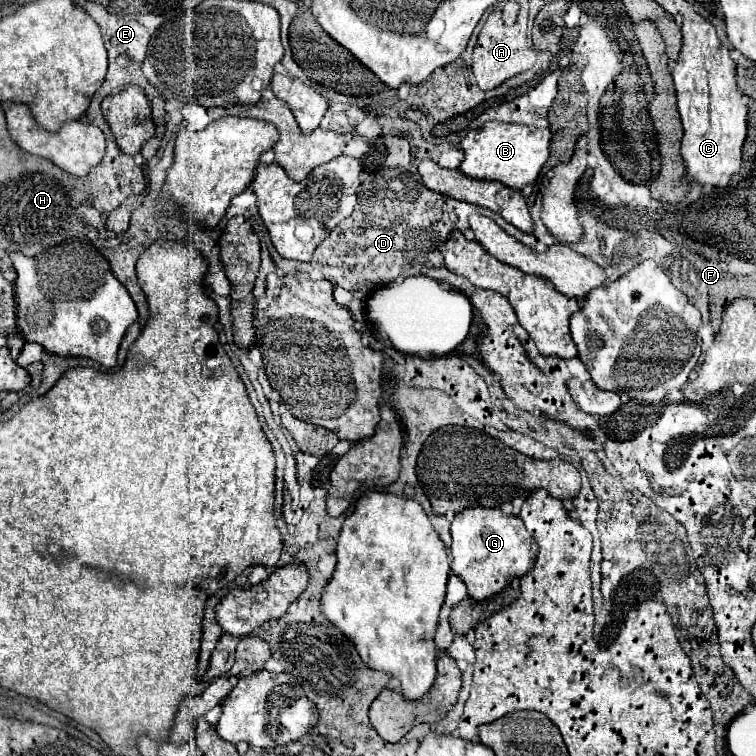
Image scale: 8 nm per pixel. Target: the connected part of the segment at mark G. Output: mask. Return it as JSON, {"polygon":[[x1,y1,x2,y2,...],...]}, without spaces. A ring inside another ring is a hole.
{"polygon":[[467,508,455,516,451,522,453,544,465,544,465,564,463,564,463,582,467,584,467,594,473,600,485,600,497,592,501,592,511,576,523,576,535,564,535,552,539,550,527,528,523,528,523,520,517,516,505,516,499,508]]}

